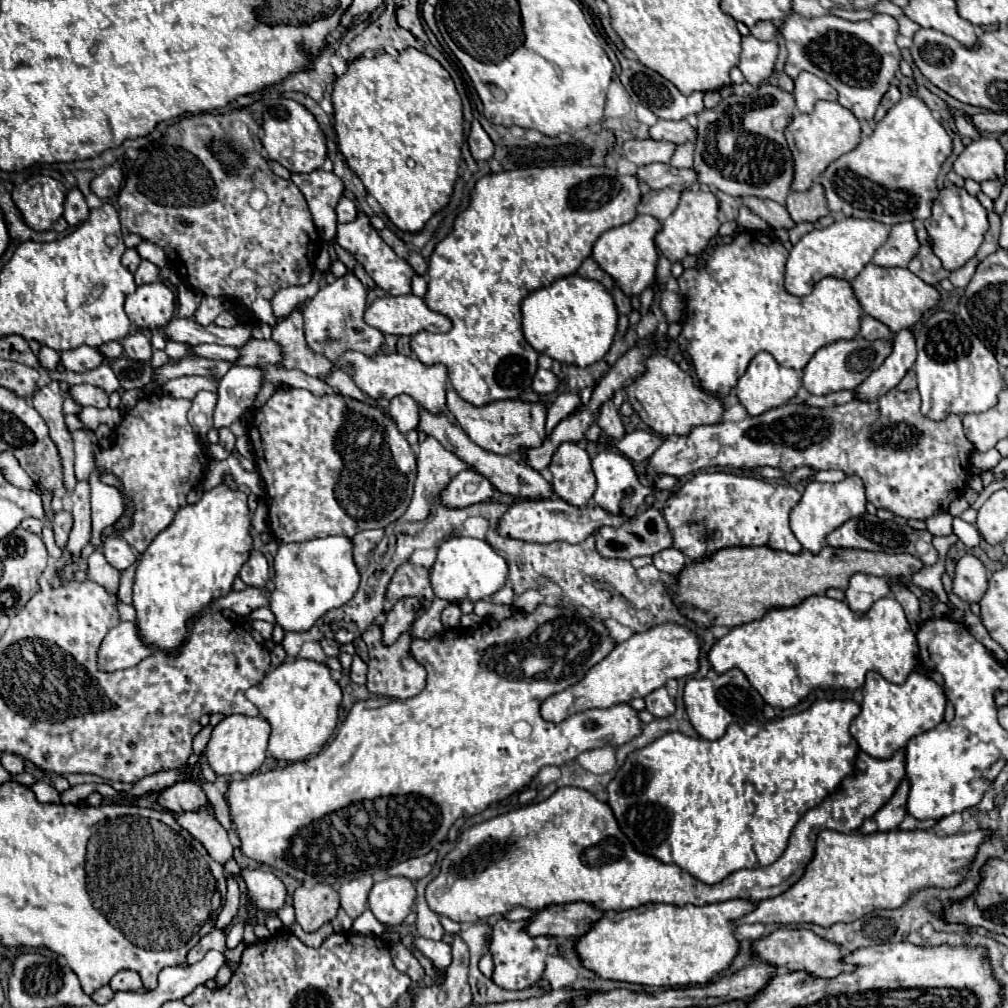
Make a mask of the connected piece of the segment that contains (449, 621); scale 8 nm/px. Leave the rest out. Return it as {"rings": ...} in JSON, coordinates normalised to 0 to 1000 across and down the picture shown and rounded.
{"rings":[[[443,600],[438,608],[438,618],[441,624],[449,624],[455,622],[455,612],[457,612],[457,604],[453,600]]]}

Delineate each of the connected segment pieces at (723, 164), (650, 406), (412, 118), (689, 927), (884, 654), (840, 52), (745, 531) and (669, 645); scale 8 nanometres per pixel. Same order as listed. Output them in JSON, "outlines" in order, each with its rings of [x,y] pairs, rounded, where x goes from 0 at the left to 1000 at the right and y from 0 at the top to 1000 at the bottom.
{"outlines":[[[[759,84],[759,86],[753,86],[747,94],[743,96],[731,96],[731,94],[723,94],[719,96],[709,108],[697,108],[695,112],[691,112],[691,142],[689,142],[689,164],[688,168],[693,172],[693,182],[699,182],[699,184],[709,184],[713,189],[721,191],[721,193],[727,193],[727,195],[755,195],[755,197],[765,197],[765,199],[771,199],[775,203],[779,203],[779,195],[783,193],[783,184],[785,184],[785,178],[787,178],[787,158],[785,158],[785,152],[783,152],[783,146],[779,144],[779,134],[777,134],[777,128],[779,124],[785,120],[787,116],[787,94],[785,92],[779,92],[775,90],[771,84]]],[[[648,350],[642,356],[640,372],[632,374],[622,384],[622,394],[632,412],[654,432],[684,432],[691,422],[709,422],[717,418],[717,398],[693,384],[676,364],[662,352]]],[[[402,49],[394,57],[370,55],[354,57],[346,63],[344,72],[332,76],[330,90],[330,120],[336,150],[344,164],[354,172],[364,191],[368,191],[384,211],[384,215],[400,229],[418,229],[422,219],[439,207],[449,191],[457,160],[459,142],[459,112],[457,96],[439,68],[439,64],[428,55],[416,49]]],[[[717,894],[705,898],[664,898],[664,896],[640,896],[630,902],[620,904],[604,904],[598,906],[594,914],[586,918],[586,922],[570,934],[570,943],[576,951],[576,957],[598,971],[620,973],[632,977],[648,977],[648,979],[680,979],[680,977],[699,977],[707,971],[707,967],[721,961],[731,945],[731,932],[727,932],[729,912],[737,910],[747,902],[745,894]]],[[[805,590],[785,602],[767,602],[755,614],[727,622],[719,632],[711,634],[701,648],[709,668],[719,668],[727,662],[735,664],[753,689],[765,699],[783,703],[797,695],[807,684],[842,684],[856,682],[858,668],[870,666],[884,678],[898,678],[904,664],[910,660],[910,634],[904,626],[896,602],[886,592],[876,592],[866,598],[860,608],[844,606],[836,596],[822,594],[818,590]]],[[[787,13],[775,21],[773,33],[781,47],[777,70],[785,78],[789,78],[795,70],[803,70],[828,86],[832,102],[852,120],[866,118],[870,104],[882,88],[894,61],[894,51],[888,45],[890,21],[886,17],[872,13],[862,21],[840,21],[824,13],[807,19]]],[[[717,467],[691,469],[662,495],[658,511],[668,529],[668,543],[684,557],[693,557],[717,543],[735,541],[761,541],[771,547],[795,549],[795,539],[783,525],[783,509],[793,495],[793,487],[785,481]]],[[[652,620],[640,628],[632,628],[620,638],[614,638],[598,656],[588,660],[580,672],[537,695],[535,707],[541,715],[557,717],[563,711],[582,703],[602,703],[614,697],[624,697],[630,691],[640,691],[646,686],[658,682],[664,674],[684,672],[691,666],[693,634],[688,626],[674,620]]]]}

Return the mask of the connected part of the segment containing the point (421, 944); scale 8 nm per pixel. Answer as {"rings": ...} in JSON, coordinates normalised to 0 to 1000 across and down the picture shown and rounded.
{"rings":[[[414,930],[412,934],[412,939],[424,947],[432,959],[436,961],[443,961],[445,959],[445,953],[447,953],[447,939],[439,934],[428,934],[428,932],[420,932],[420,930]]]}

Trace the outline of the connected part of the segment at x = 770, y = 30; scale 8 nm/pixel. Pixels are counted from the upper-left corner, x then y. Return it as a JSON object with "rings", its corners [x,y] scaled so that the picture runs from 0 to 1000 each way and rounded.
{"rings":[[[753,21],[753,23],[749,23],[743,31],[745,31],[747,37],[751,37],[751,39],[755,39],[755,41],[767,41],[769,35],[771,35],[771,27],[769,27],[769,23],[765,23],[765,21]]]}

